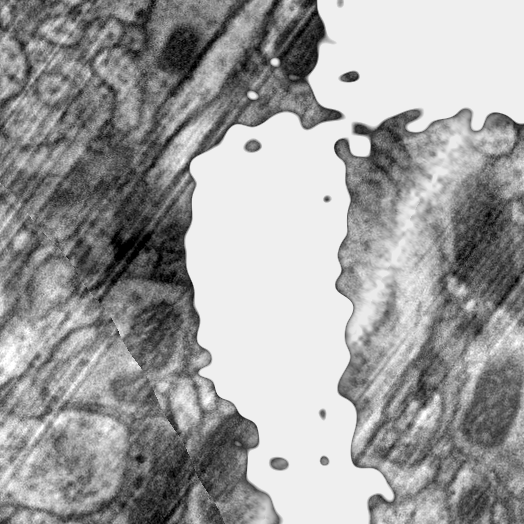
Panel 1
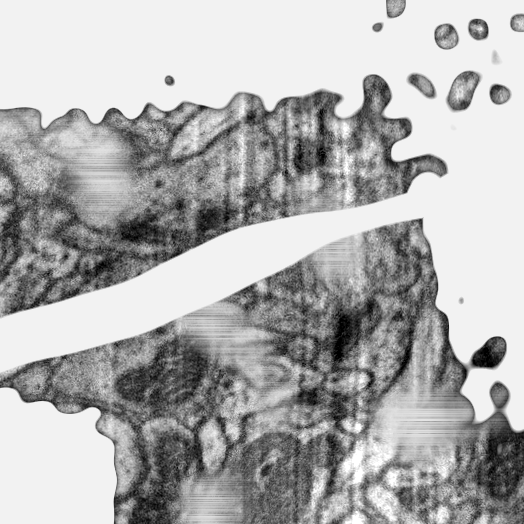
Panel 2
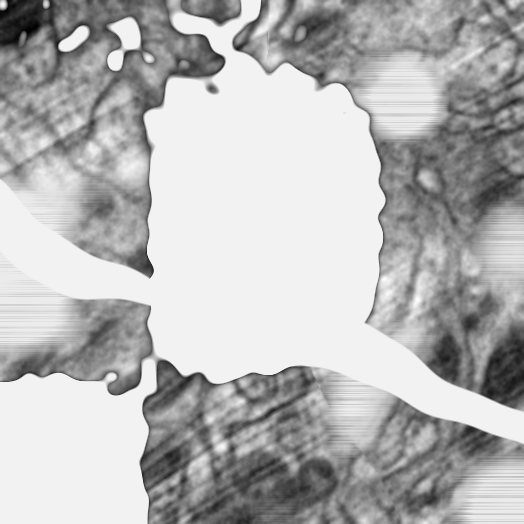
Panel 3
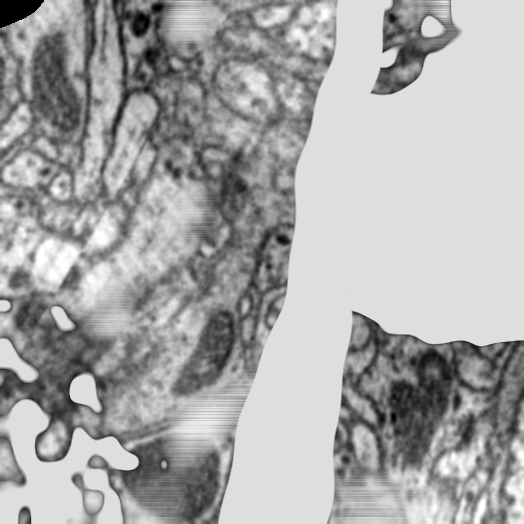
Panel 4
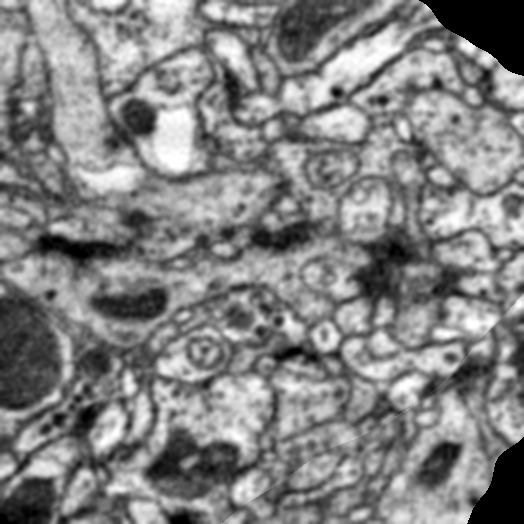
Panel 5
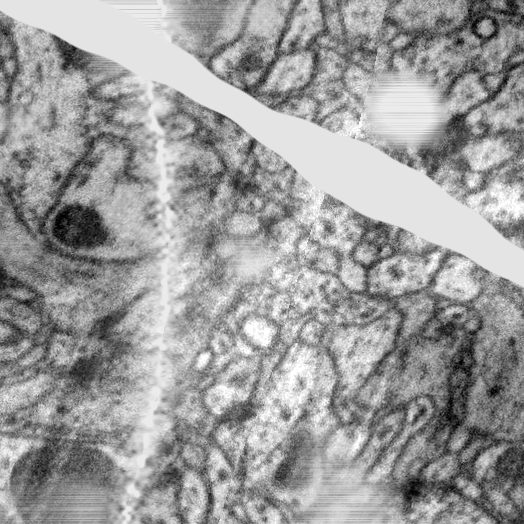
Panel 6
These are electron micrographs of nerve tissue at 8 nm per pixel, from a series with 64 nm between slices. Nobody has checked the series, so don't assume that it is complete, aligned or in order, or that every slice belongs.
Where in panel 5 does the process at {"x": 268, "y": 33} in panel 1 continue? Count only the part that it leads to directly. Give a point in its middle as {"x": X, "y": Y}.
{"x": 389, "y": 90}

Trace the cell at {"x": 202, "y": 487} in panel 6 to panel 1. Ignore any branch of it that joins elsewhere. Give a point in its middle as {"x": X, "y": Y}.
{"x": 183, "y": 398}

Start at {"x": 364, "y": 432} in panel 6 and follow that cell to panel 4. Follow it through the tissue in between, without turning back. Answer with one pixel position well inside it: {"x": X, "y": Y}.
{"x": 471, "y": 367}

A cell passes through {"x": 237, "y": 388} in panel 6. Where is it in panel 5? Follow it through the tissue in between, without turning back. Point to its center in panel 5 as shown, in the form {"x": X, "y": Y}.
{"x": 174, "y": 362}

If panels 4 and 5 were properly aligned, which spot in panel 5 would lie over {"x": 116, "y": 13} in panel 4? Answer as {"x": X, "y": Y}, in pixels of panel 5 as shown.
{"x": 409, "y": 44}

